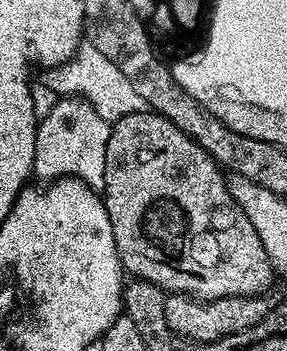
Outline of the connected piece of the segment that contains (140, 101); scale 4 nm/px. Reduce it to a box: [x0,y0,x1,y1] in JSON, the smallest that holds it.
[49,42,148,122]

